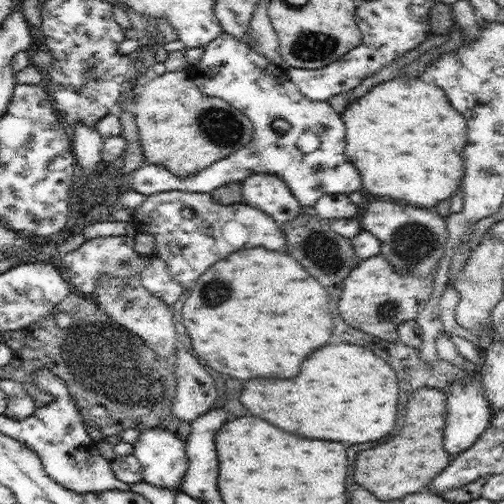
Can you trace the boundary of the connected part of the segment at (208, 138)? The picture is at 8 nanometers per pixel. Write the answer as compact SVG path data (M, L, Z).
M189 69L152 75L138 90L132 106L133 118L136 121L142 150L148 163L164 165L176 177L196 175L208 168L210 164L242 150L253 137L252 121L237 108L220 97L204 94L196 85Z

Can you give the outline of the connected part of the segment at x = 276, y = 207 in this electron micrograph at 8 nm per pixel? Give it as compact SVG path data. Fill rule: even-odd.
M254 173L241 182L243 202L264 211L278 226L296 218L304 208L279 176Z

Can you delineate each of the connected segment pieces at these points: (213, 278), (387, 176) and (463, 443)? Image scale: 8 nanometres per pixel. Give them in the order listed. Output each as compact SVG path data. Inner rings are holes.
M258 246L252 250L238 250L228 258L220 259L198 277L183 304L181 318L196 354L214 370L226 372L238 380L256 376L292 378L300 374L302 362L330 340L334 320L330 316L328 300L324 286L312 278L300 262L284 252L272 252Z
M400 75L394 80L387 80L382 84L377 84L372 87L372 90L366 94L352 101L352 104L344 110L344 114L341 115L344 121L346 130L346 146L344 155L347 156L348 161L358 169L362 178L362 186L372 194L378 196L390 196L394 200L406 200L408 204L426 208L433 208L442 200L450 199L452 194L458 190L458 186L462 184L464 180L464 146L466 146L466 118L456 110L452 108L452 104L448 102L448 98L444 96L444 90L438 88L434 84L428 84L424 80L420 80L419 77L412 77L408 75Z
M466 378L465 380L456 380L451 384L447 394L447 411L445 420L445 430L443 442L448 451L450 462L458 453L465 451L472 446L472 443L479 440L479 437L488 429L491 420L494 418L494 412L490 409L488 400L475 379Z

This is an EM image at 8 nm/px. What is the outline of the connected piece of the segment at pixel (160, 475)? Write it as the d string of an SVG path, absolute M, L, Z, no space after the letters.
M150 428L139 432L139 439L133 444L133 454L139 460L142 469L142 478L157 488L179 492L186 469L188 469L188 456L185 442L180 440L174 432L166 428Z

